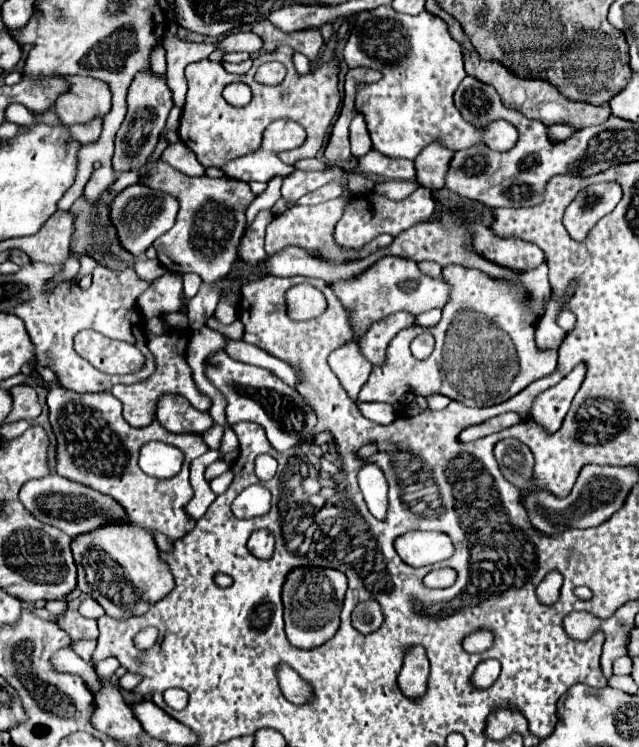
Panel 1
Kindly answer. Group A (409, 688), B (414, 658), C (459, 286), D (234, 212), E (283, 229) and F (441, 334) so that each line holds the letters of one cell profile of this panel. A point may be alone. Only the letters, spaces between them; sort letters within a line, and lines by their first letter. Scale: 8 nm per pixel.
A B
C F
D
E

